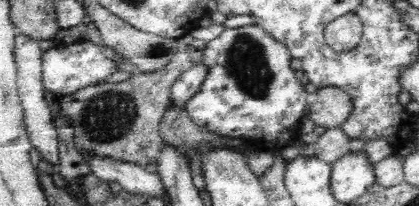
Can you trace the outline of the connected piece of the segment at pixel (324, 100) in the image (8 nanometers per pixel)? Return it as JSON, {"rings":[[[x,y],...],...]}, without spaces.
{"rings":[[[329,87],[315,93],[306,118],[326,129],[340,128],[352,111],[352,98],[345,91]]]}

